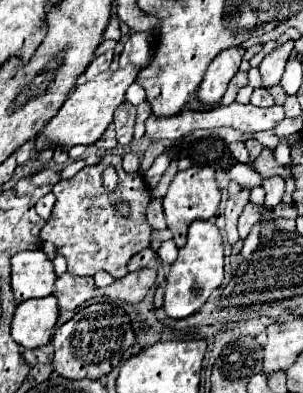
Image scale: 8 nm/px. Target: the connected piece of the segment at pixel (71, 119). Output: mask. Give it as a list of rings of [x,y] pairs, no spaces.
[[[125,66],[115,72],[107,70],[97,78],[93,78],[91,82],[77,86],[69,94],[65,104],[59,108],[57,116],[39,134],[37,150],[43,150],[47,146],[63,146],[65,150],[69,150],[75,144],[85,144],[85,146],[95,144],[101,138],[103,130],[113,122],[113,112],[117,110],[119,104],[125,102],[125,92],[135,82],[139,72],[141,72],[141,66]]]

